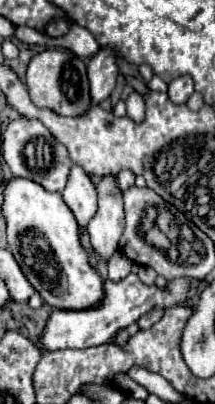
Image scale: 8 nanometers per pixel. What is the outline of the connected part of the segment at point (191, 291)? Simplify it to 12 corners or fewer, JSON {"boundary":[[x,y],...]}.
{"boundary":[[136,273],[106,281],[98,309],[54,311],[38,345],[44,351],[104,345],[154,305],[196,295],[170,281],[166,291]]}

